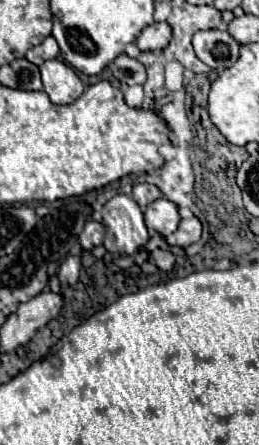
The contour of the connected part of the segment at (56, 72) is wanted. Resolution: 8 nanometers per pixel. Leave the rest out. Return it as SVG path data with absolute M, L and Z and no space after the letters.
M62 60L44 62L40 74L42 74L44 92L54 104L72 104L84 92L82 80Z

